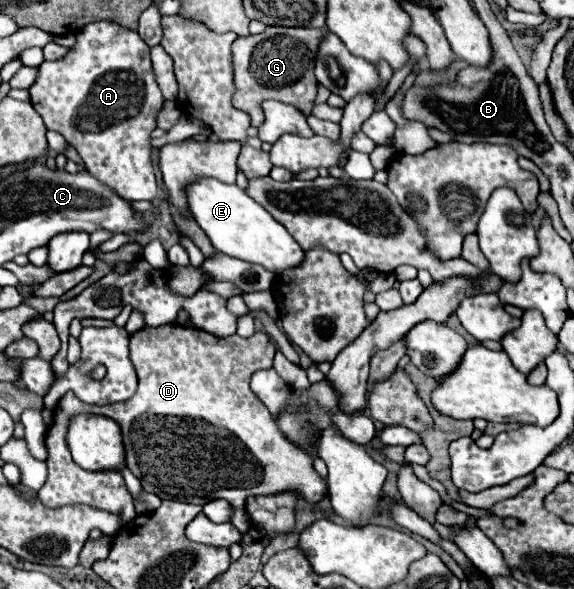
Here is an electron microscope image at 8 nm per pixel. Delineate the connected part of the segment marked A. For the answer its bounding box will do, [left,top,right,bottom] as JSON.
[29,22,163,200]

